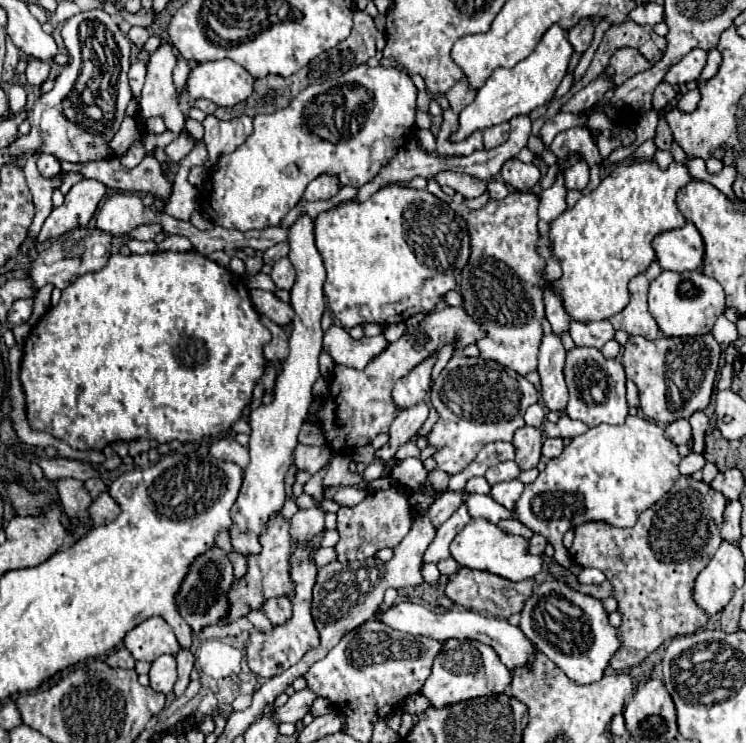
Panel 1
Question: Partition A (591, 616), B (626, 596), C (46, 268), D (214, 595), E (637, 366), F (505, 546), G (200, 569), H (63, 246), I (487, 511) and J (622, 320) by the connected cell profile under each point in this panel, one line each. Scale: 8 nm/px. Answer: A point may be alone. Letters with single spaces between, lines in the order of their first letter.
A
B
C H
D G
E
F
I
J

